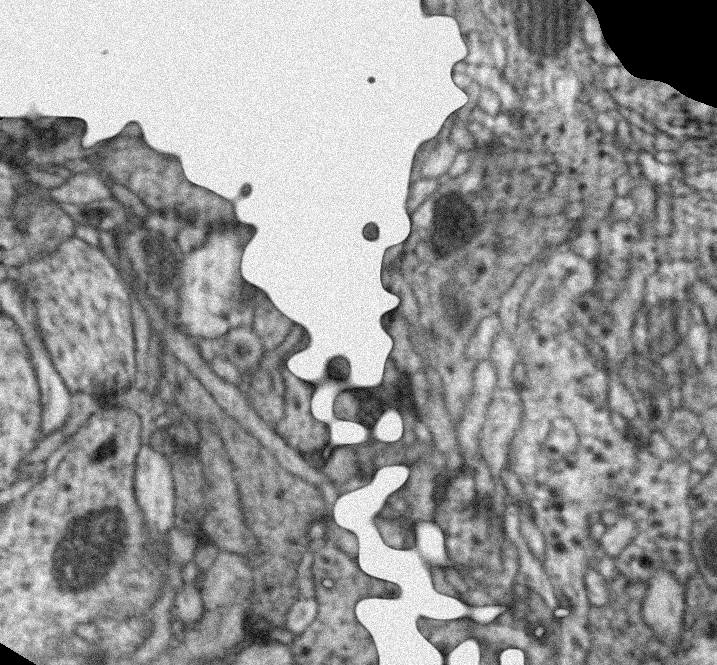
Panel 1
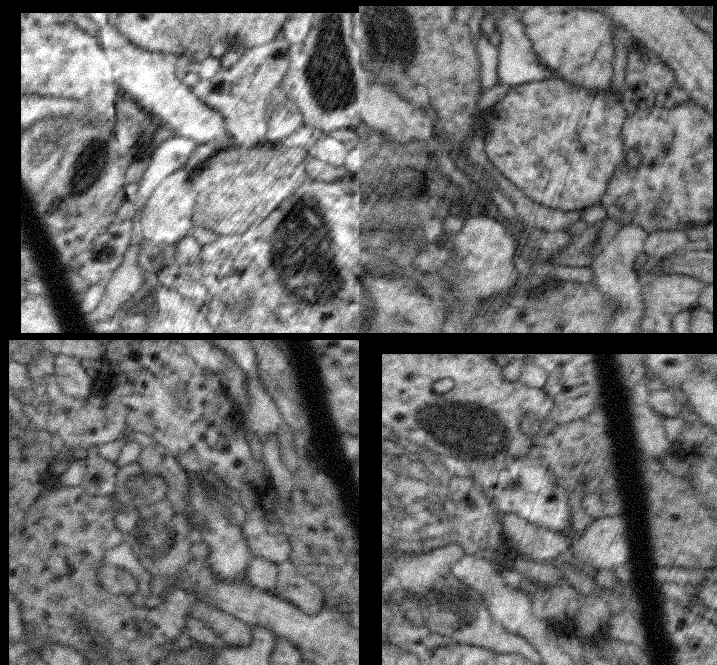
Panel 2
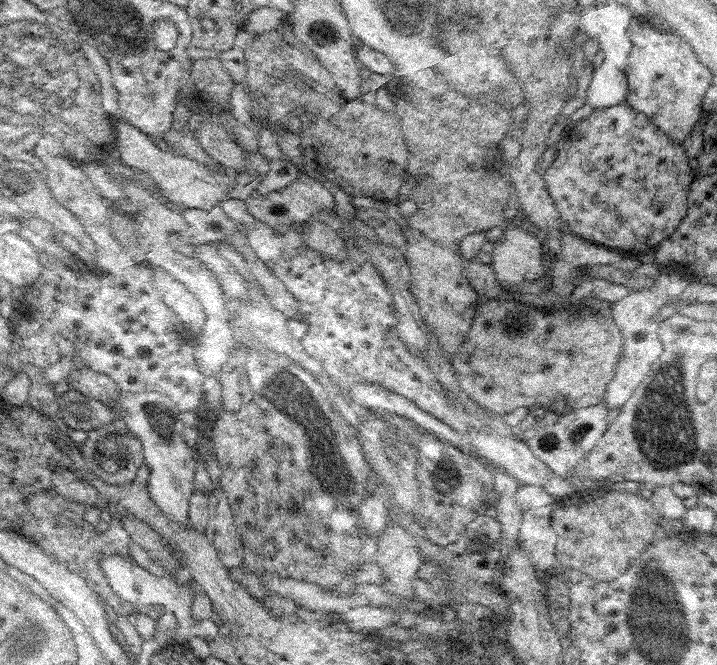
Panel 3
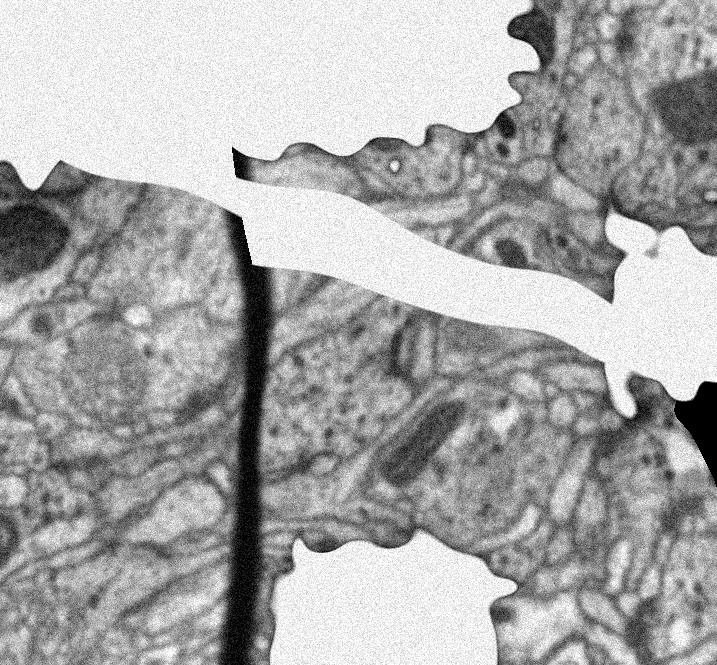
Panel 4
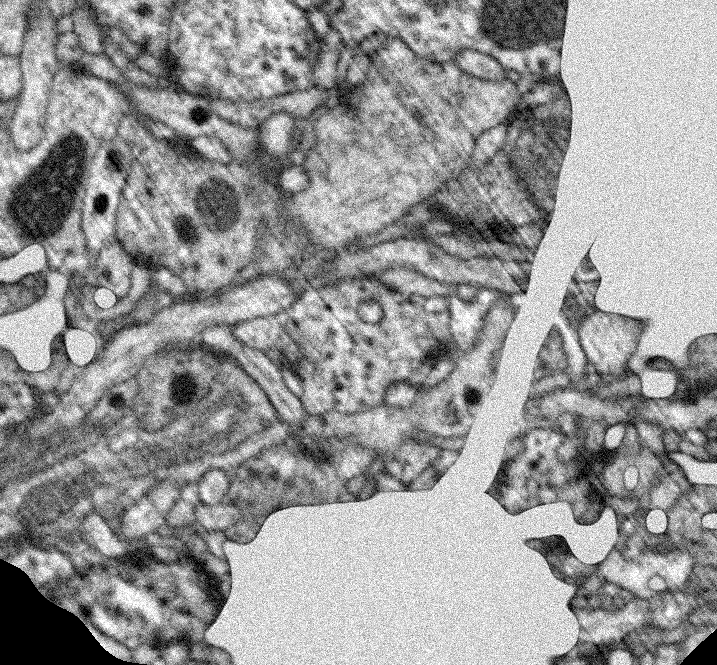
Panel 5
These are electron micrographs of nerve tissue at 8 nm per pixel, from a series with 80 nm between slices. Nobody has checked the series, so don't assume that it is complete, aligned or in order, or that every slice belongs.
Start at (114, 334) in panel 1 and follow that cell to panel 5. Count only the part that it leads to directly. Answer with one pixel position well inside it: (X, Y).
(225, 41)

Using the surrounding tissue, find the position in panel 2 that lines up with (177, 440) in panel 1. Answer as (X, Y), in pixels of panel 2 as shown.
(413, 176)

